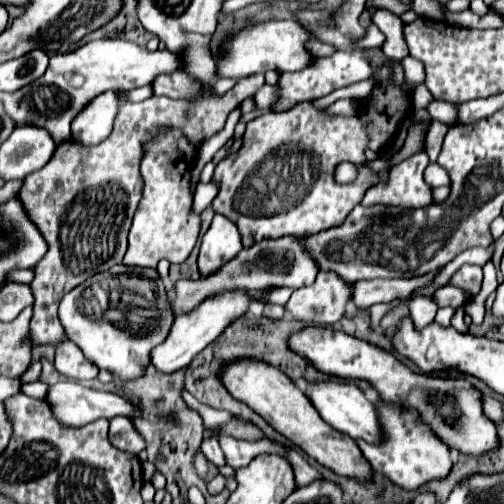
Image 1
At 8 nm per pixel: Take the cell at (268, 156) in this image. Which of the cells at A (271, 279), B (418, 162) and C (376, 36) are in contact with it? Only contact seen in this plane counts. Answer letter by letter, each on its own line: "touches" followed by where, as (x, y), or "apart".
A: touches (275, 237)
B: touches (367, 191)
C: touches (372, 47)

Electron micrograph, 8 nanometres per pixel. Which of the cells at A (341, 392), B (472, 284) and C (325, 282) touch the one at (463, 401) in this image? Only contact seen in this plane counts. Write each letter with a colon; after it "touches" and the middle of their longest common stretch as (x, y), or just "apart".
A: touches (343, 380)
B: apart
C: touches (318, 324)

